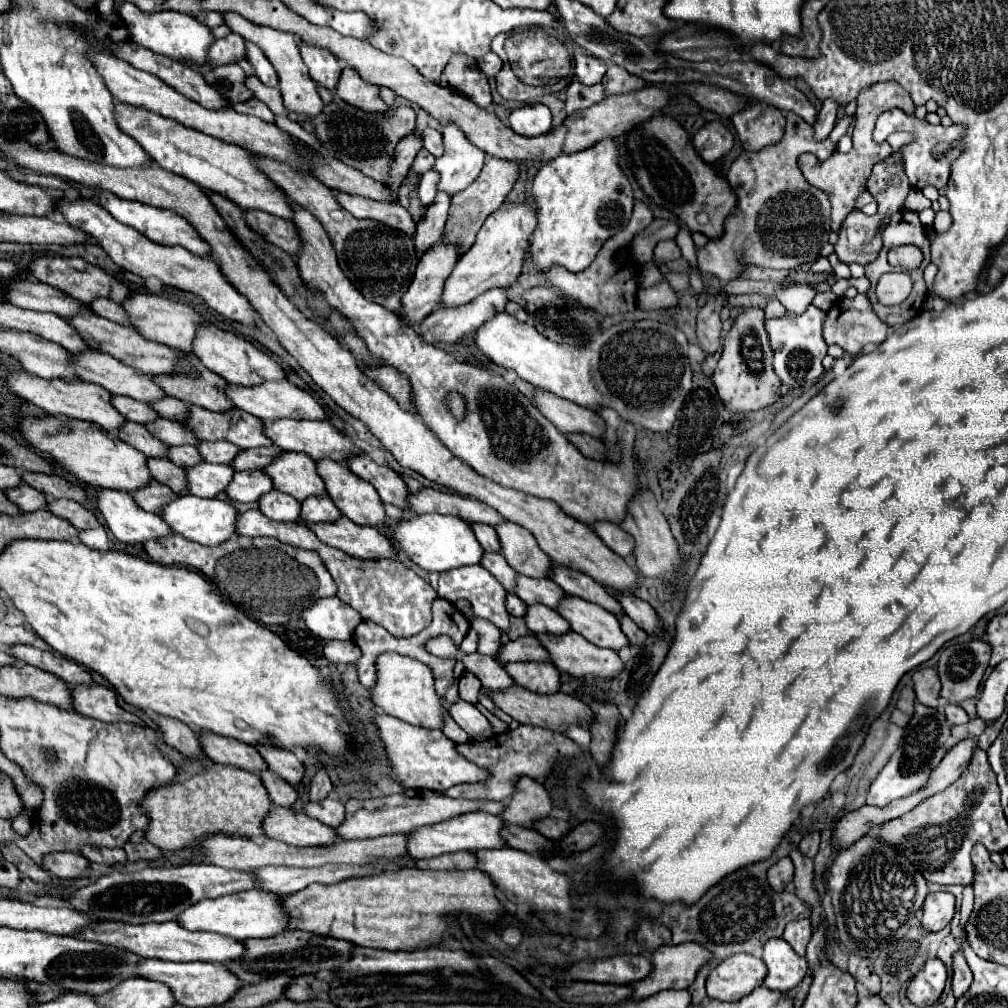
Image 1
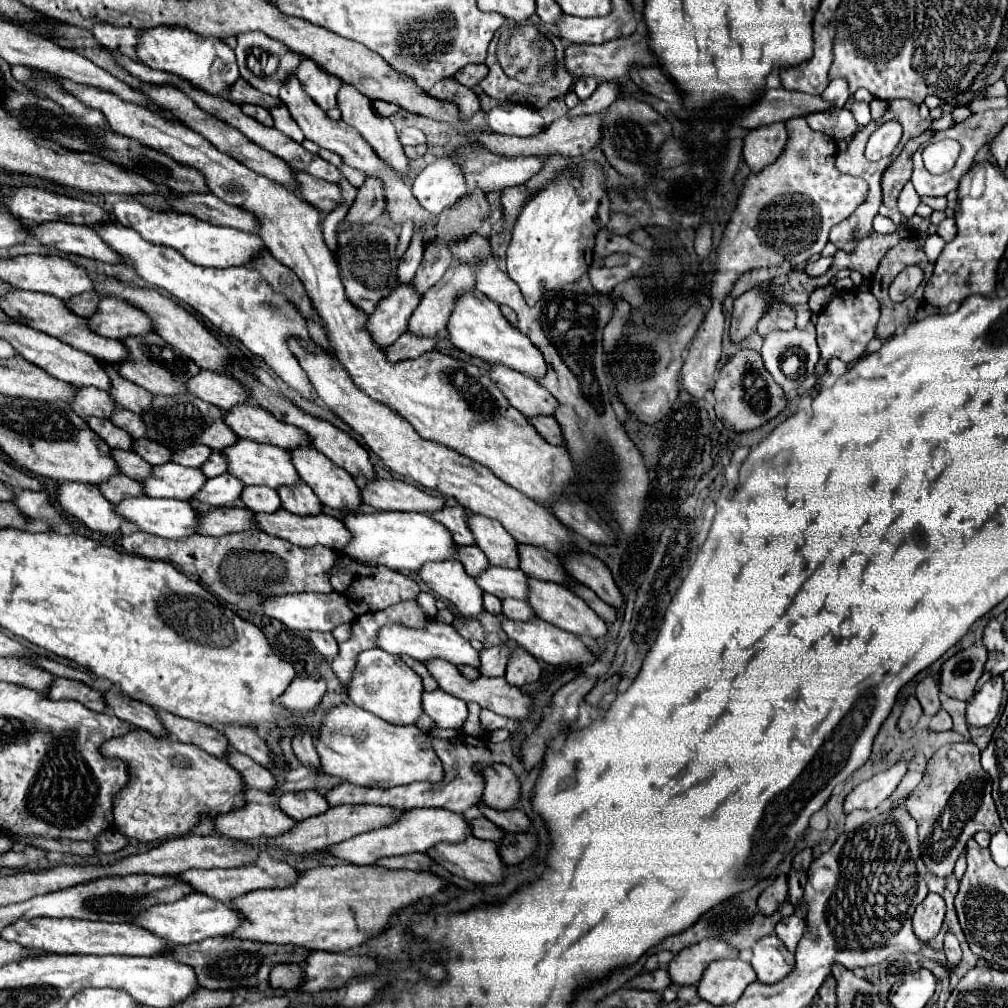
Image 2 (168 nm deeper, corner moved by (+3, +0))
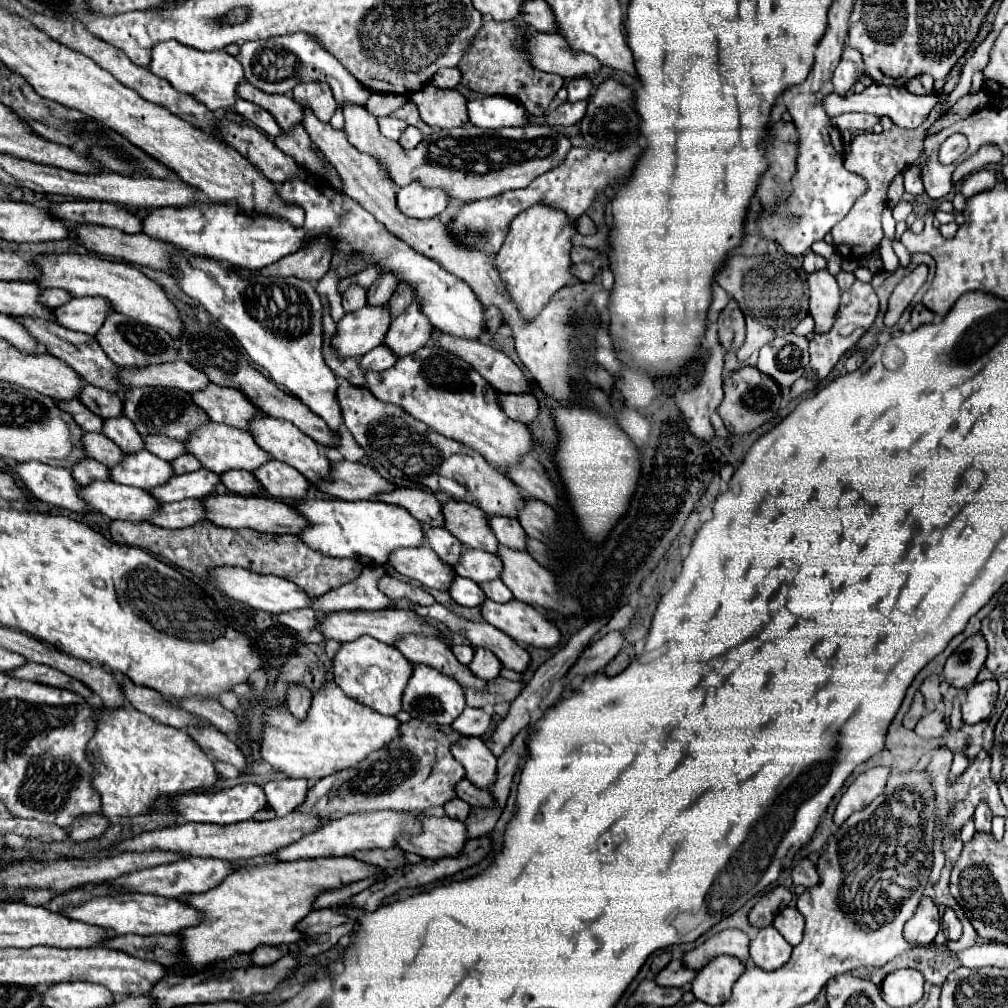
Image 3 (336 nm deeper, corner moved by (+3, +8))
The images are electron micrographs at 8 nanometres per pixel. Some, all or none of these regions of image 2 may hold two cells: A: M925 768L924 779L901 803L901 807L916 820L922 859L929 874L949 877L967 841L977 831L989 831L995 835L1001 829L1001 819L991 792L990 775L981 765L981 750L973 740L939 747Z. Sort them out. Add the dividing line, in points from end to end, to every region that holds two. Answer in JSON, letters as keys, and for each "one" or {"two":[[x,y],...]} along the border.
{"A":"one"}

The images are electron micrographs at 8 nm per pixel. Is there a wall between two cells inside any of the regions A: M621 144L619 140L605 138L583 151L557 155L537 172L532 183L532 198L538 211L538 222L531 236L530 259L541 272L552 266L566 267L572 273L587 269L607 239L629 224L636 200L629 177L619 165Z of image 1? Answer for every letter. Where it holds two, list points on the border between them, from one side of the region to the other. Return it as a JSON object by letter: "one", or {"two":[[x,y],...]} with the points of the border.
{"A":"one"}

